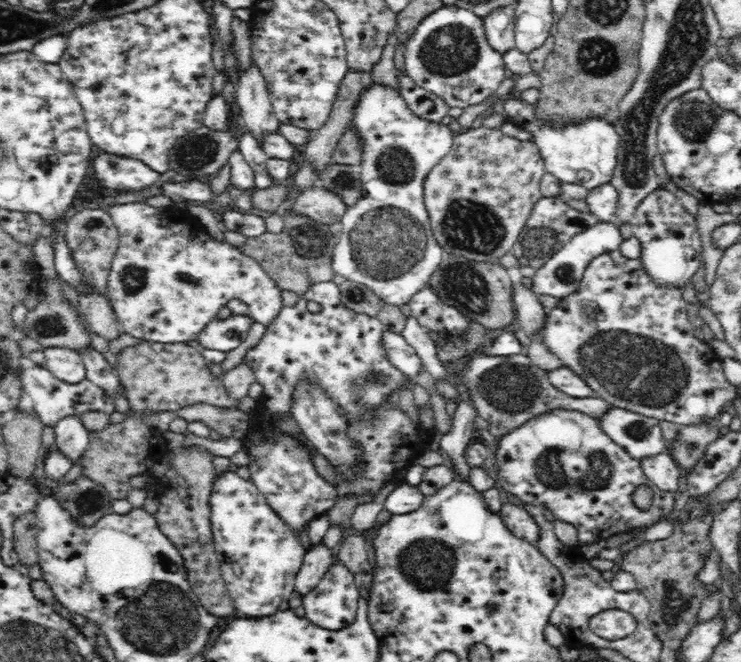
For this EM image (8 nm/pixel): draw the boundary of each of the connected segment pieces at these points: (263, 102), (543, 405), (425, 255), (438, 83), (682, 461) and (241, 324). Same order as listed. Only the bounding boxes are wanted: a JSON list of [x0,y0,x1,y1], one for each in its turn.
[[235,62,281,140],[458,353,611,437],[332,83,456,306],[405,6,505,109],[672,422,718,470],[197,315,254,352]]

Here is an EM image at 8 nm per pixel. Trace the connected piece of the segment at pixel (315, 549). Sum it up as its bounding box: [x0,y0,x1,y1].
[295,541,335,596]

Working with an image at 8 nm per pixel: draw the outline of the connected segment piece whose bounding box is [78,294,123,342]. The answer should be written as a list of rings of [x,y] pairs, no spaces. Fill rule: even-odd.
[[[98,296],[78,297],[79,310],[84,314],[88,326],[98,336],[102,336],[110,342],[120,336],[122,327],[117,319],[117,314],[111,302]]]

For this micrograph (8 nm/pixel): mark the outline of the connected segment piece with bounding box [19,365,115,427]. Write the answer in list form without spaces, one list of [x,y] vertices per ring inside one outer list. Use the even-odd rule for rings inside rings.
[[[36,365],[31,369],[21,369],[19,372],[22,388],[34,402],[34,411],[45,426],[54,426],[66,415],[81,415],[84,412],[94,411],[112,414],[115,411],[114,397],[107,393],[94,381],[84,379],[78,384],[70,384],[56,378],[44,365]]]

